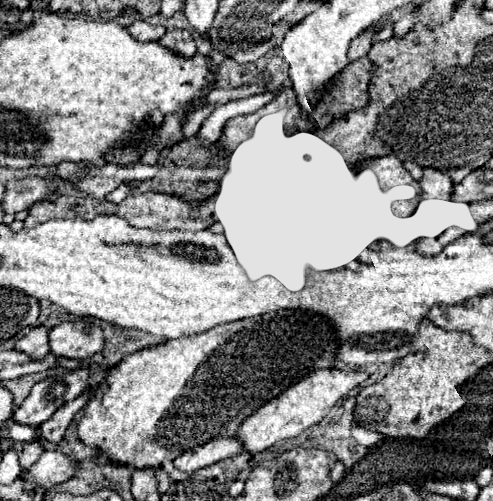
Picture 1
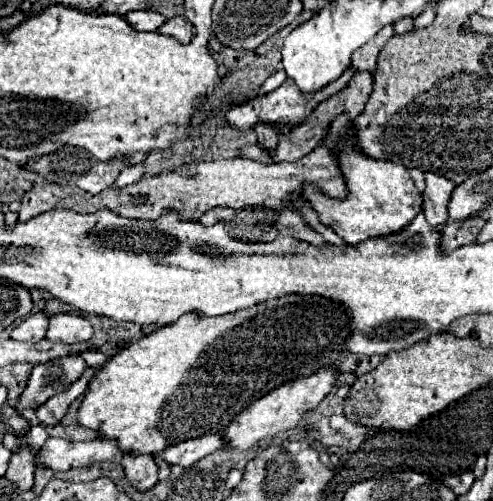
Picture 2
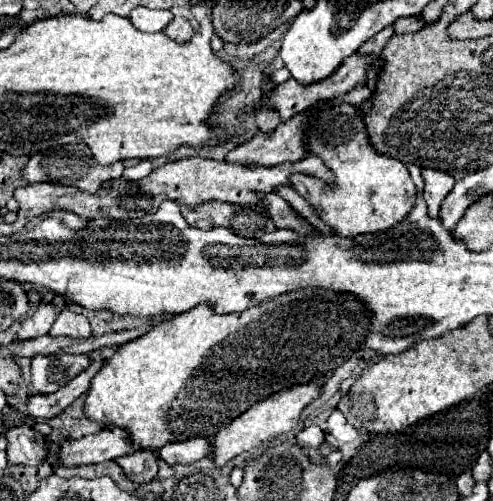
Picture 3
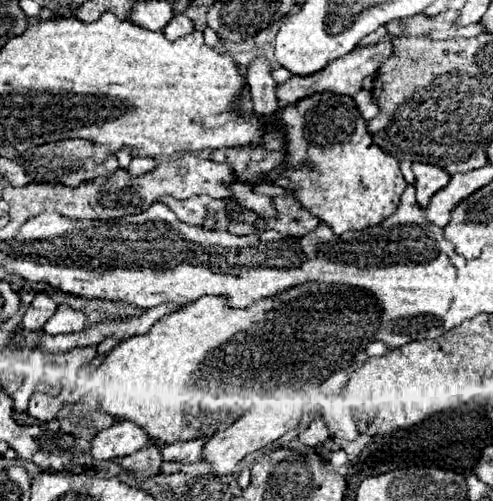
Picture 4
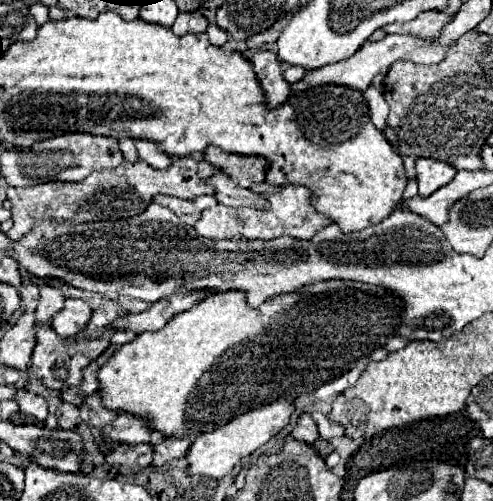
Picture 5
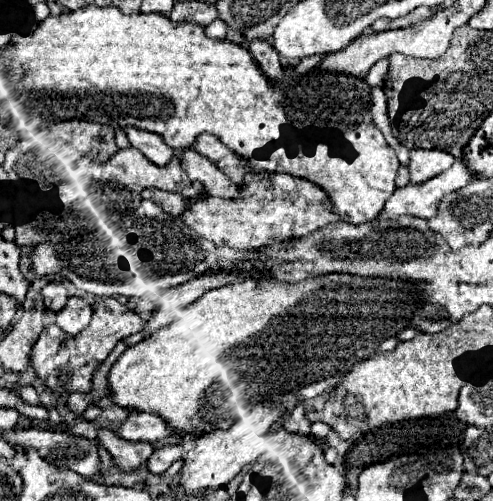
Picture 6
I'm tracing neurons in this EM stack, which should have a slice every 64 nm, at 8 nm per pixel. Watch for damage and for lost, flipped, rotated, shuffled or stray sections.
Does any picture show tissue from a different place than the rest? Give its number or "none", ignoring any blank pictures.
none

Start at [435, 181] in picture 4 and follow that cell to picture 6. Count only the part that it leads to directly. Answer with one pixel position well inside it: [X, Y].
[425, 165]

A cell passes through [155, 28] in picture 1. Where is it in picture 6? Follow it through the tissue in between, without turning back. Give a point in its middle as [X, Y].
[155, 1]

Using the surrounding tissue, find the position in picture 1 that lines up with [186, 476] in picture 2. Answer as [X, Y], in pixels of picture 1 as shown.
[190, 485]

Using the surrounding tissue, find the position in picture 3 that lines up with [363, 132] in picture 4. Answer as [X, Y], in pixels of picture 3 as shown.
[369, 132]

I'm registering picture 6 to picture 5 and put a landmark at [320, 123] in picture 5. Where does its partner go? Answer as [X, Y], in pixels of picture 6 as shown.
[317, 118]

